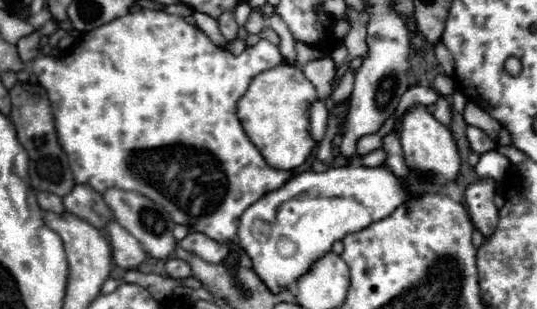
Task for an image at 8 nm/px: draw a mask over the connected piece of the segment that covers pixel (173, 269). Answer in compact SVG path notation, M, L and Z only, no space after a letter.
M167 258L165 260L165 266L167 266L167 272L173 280L185 280L185 278L191 278L193 272L191 272L191 266L189 262L185 260L179 260L179 258Z

